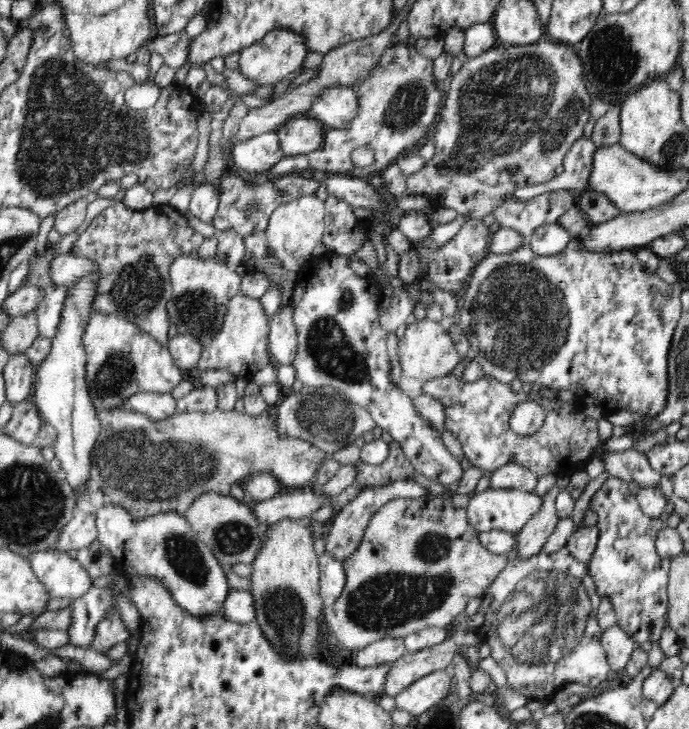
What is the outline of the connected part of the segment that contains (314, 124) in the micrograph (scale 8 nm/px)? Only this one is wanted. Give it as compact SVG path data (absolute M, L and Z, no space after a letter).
M307 115L285 121L276 132L284 157L290 157L310 154L322 148L326 129L318 120Z

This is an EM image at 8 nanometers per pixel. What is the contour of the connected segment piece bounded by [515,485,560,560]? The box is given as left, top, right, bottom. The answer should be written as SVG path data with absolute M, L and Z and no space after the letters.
M555 485L542 496L540 510L515 535L516 550L520 560L528 560L528 558L542 552L546 540L552 535L559 519L555 507L556 495L559 492L560 490Z

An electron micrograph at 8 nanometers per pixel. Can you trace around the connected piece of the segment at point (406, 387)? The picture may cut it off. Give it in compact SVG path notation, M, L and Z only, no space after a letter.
M425 318L407 325L402 339L398 341L399 363L401 374L399 386L407 396L414 400L421 396L422 384L432 379L444 378L451 374L452 370L460 362L460 354L456 351L455 336L447 328L446 323L437 323Z

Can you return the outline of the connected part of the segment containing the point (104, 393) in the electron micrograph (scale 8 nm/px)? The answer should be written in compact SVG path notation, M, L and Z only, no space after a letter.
M94 312L82 334L82 345L86 351L85 382L98 414L125 408L124 400L142 391L170 393L182 376L168 347L116 315Z

